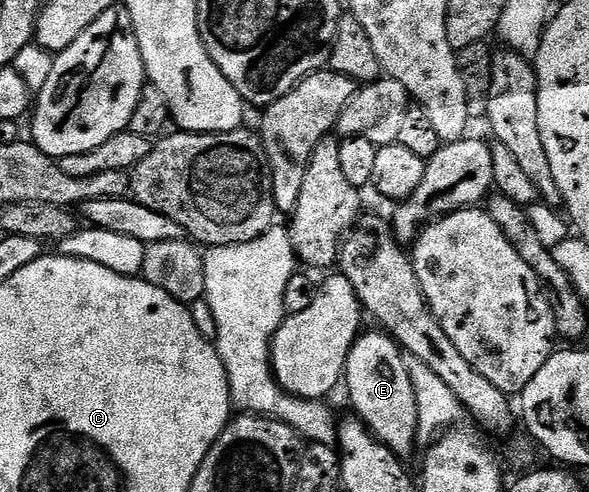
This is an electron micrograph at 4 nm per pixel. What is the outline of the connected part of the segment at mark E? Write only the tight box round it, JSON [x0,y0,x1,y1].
[343,331,419,459]

